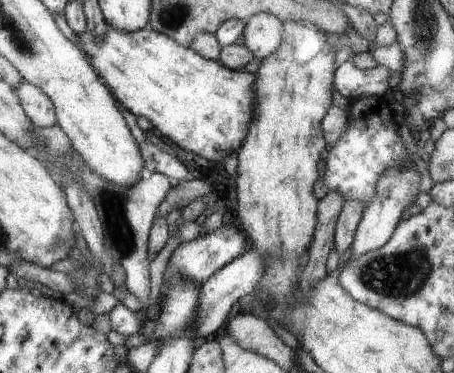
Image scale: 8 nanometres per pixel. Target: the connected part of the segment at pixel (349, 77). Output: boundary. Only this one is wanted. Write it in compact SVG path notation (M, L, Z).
M351 58L338 66L334 88L348 100L353 101L360 96L384 97L390 90L390 76L393 71L378 65L372 69L359 69L354 66Z

